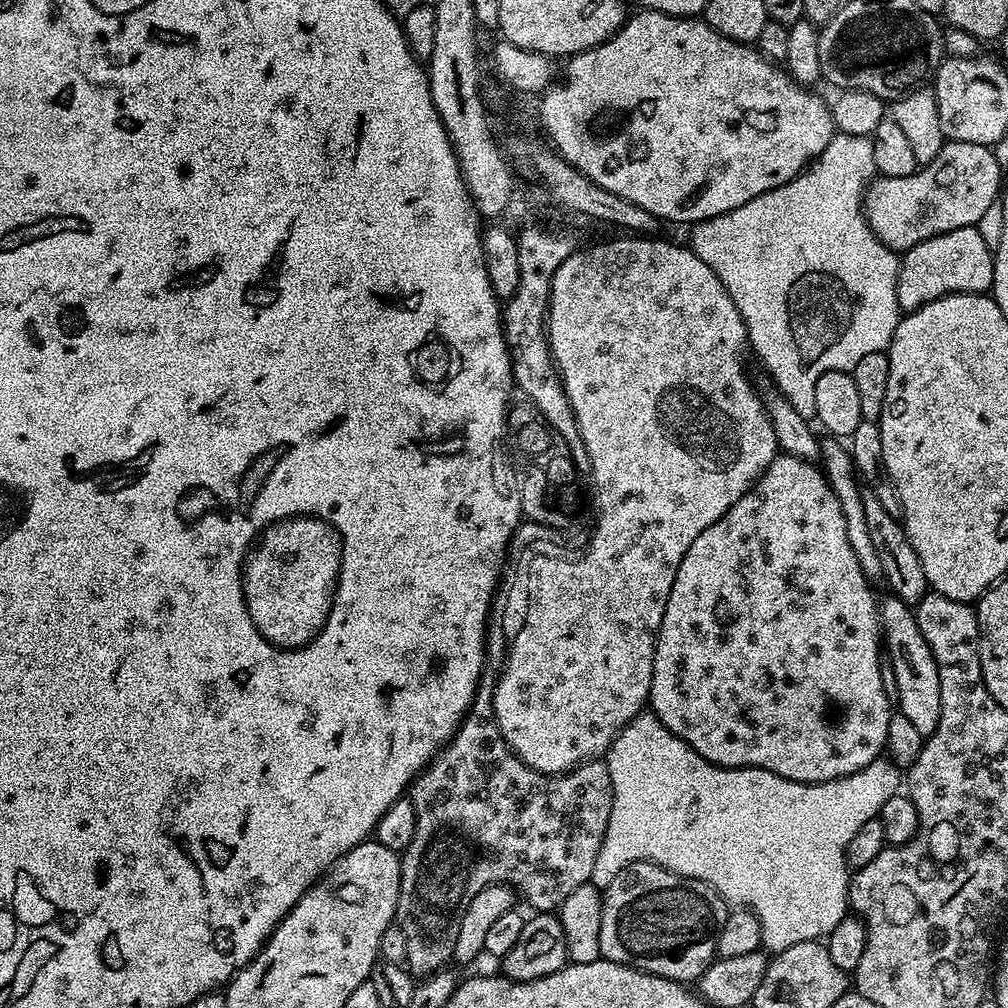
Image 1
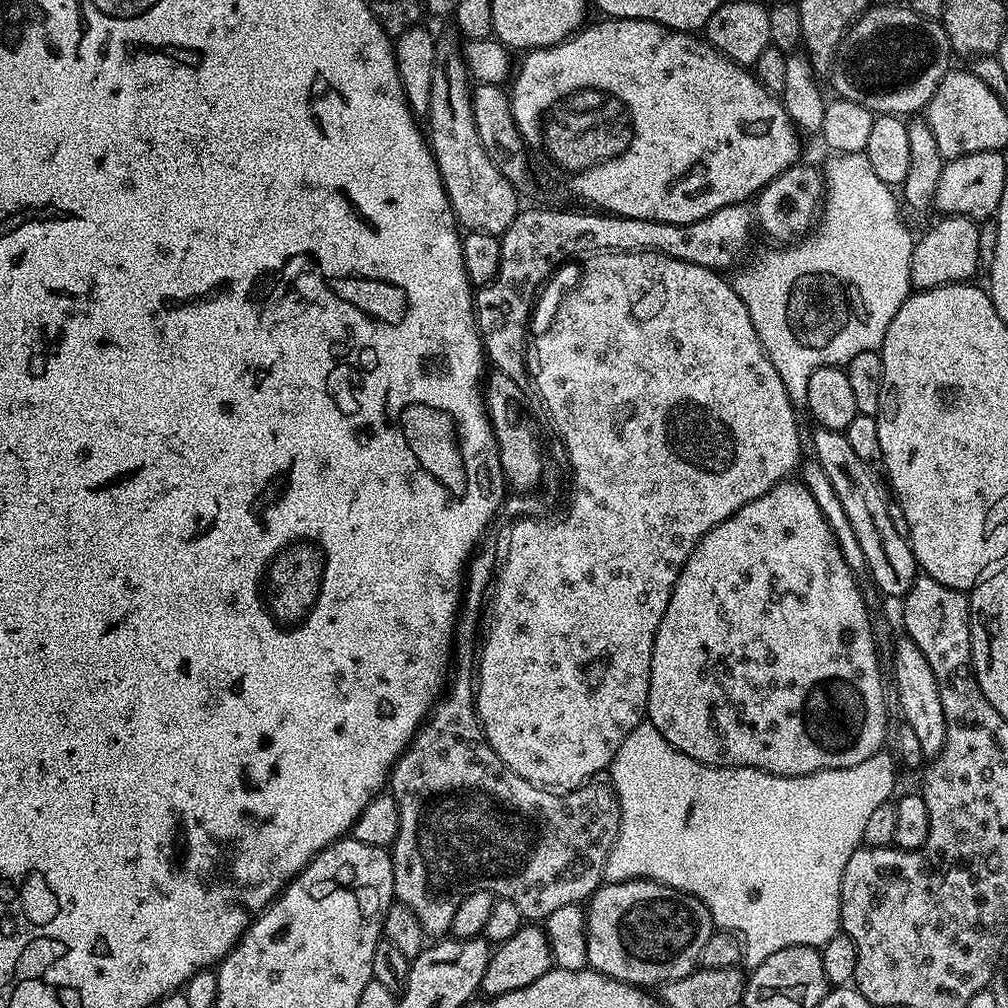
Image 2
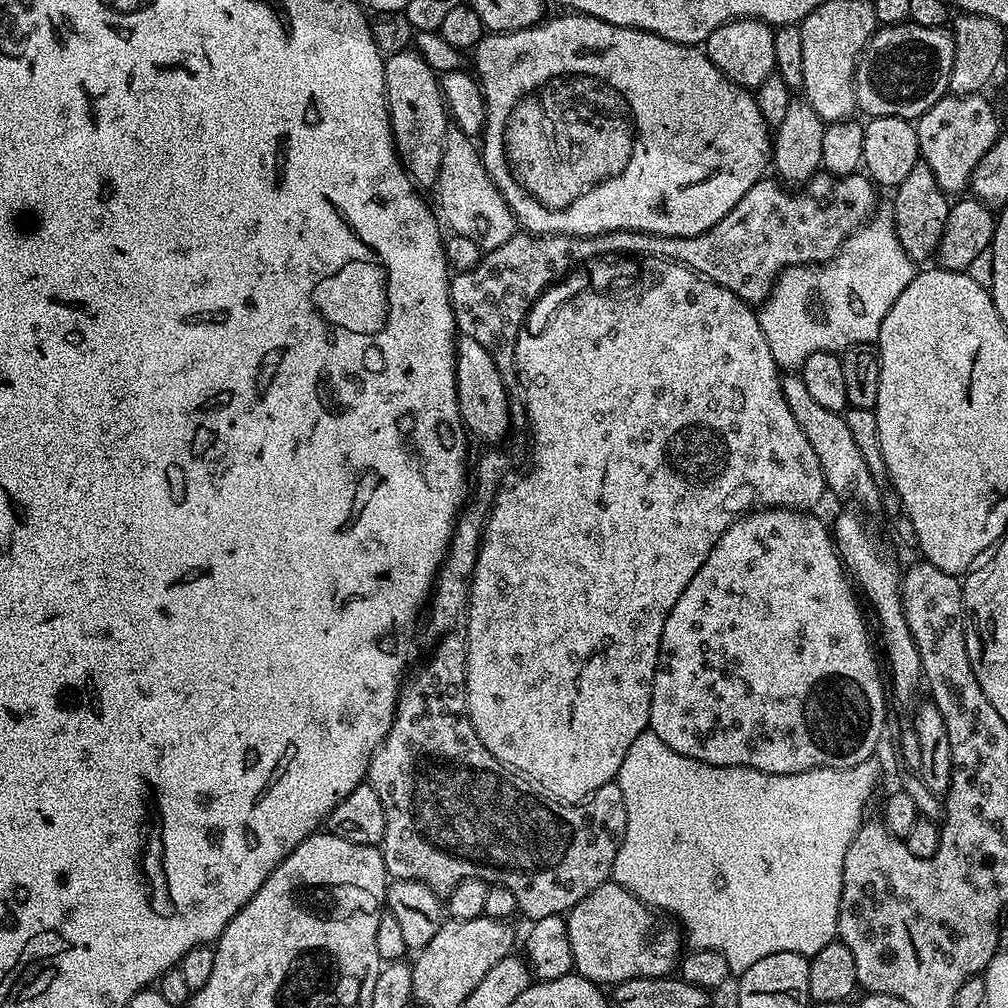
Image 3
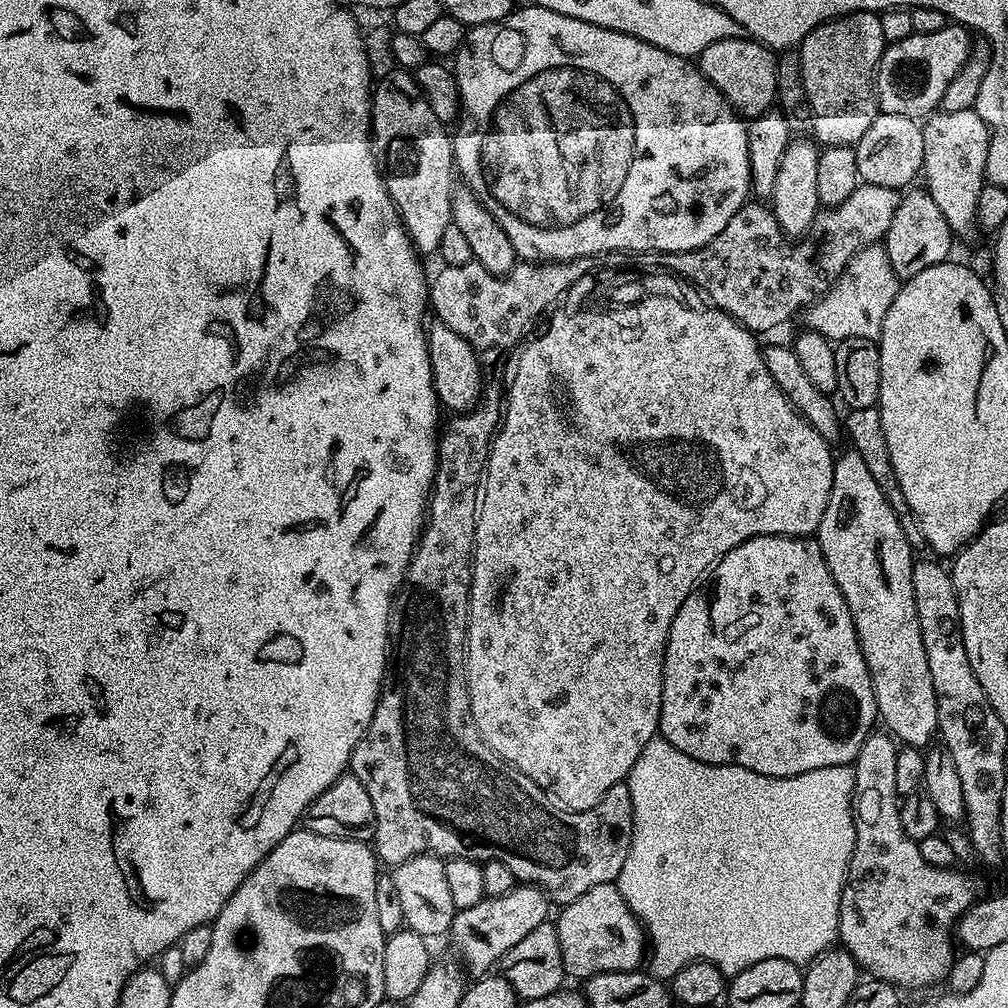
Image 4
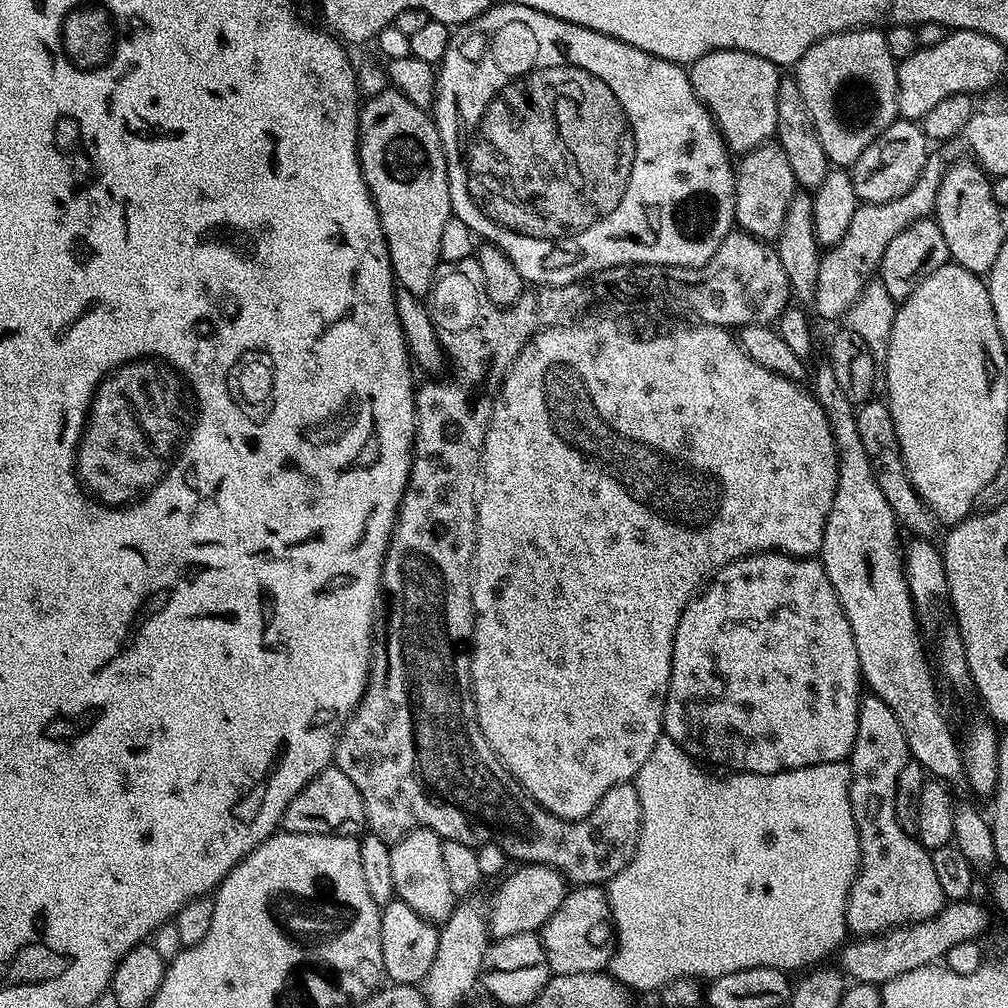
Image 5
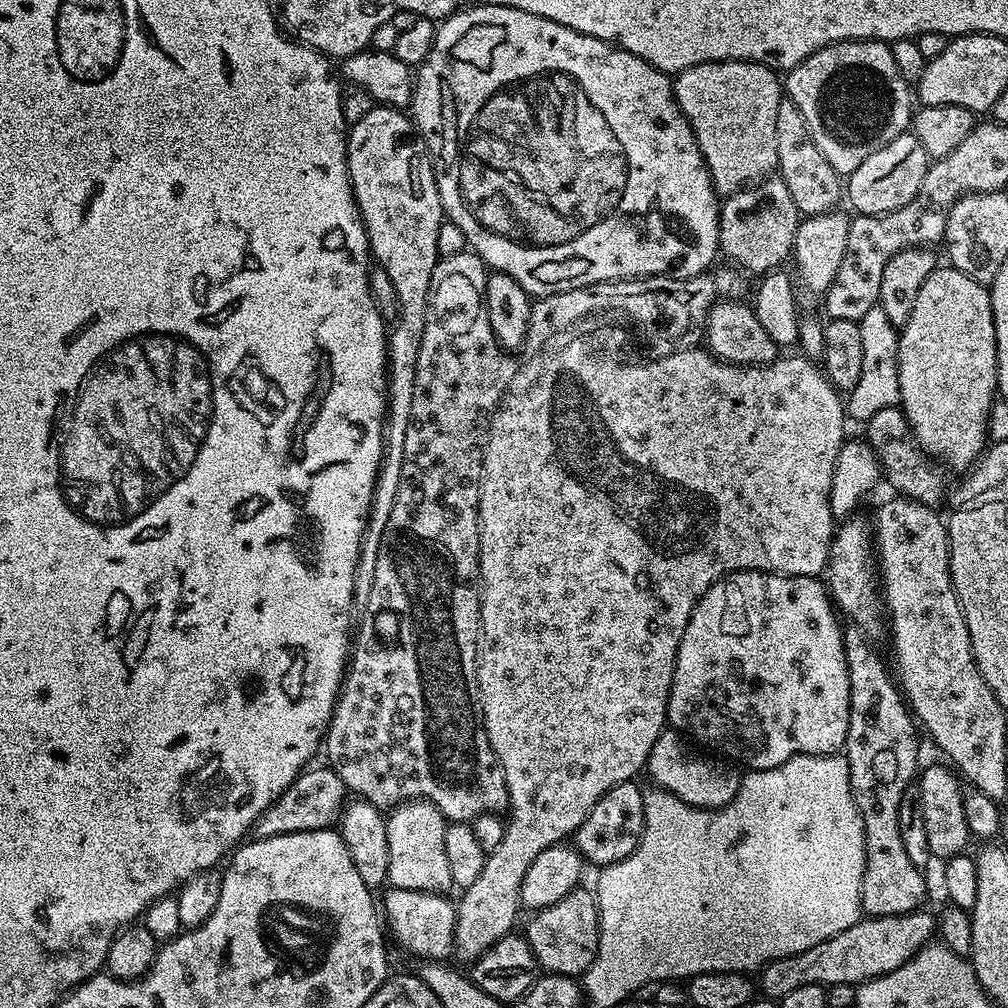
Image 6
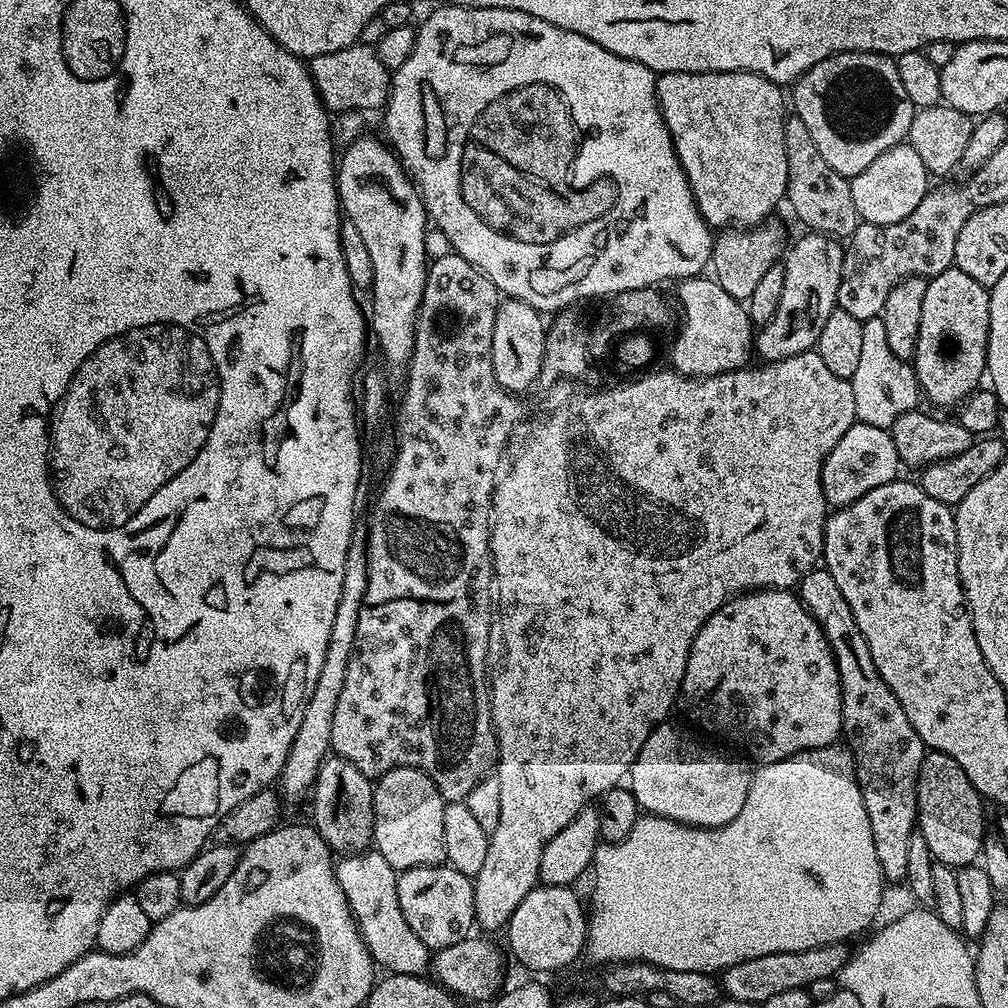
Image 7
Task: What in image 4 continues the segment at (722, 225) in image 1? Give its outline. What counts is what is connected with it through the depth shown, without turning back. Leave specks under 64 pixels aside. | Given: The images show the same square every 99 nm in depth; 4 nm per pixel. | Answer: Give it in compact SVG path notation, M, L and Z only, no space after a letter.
M883 243L871 244L850 258L846 270L842 270L826 295L815 304L808 305L803 313L803 323L833 342L851 336L879 341L882 322L886 322L886 310L890 310L890 302L894 302L900 285L901 281L894 274L894 266L890 266Z

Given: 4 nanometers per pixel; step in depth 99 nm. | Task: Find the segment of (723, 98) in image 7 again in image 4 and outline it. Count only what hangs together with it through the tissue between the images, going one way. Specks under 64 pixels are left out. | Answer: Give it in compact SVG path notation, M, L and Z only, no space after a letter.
M747 36L710 42L698 57L702 75L727 98L741 117L753 118L769 111L776 100L776 62L773 49Z

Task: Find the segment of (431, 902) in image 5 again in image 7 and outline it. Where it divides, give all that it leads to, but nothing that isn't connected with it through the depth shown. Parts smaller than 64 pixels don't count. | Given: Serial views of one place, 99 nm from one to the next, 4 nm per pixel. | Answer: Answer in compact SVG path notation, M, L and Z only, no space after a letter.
M391 768L372 790L372 844L397 873L408 868L444 864L442 814L445 799L434 782L417 768Z

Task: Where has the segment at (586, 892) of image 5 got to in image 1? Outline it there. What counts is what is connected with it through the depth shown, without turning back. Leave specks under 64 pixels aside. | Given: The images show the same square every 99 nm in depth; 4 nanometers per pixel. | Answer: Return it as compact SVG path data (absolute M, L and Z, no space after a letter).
M635 860L621 870L618 878L614 878L608 888L603 889L602 895L600 955L603 959L637 968L639 972L649 972L651 976L681 982L699 981L712 961L717 959L718 934L726 922L730 908L706 882L674 874L653 860Z

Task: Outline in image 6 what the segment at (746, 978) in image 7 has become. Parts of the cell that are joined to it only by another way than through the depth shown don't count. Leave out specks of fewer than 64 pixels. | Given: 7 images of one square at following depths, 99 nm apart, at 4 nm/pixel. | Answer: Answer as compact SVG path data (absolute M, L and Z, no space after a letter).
M924 911L907 912L905 916L862 918L854 926L842 930L842 934L834 934L834 938L826 938L826 942L810 946L810 950L802 950L802 954L771 960L759 973L759 987L765 997L779 998L790 994L790 990L795 990L798 986L859 986L866 980L876 980L882 974L890 974L890 970L898 970L898 966L920 953L935 937L932 936L935 932L937 935L937 917L935 920L930 913Z

